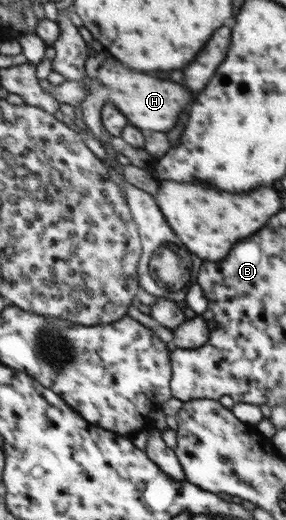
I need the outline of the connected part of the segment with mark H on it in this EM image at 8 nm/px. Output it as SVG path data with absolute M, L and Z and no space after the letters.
M103 49L95 51L93 56L86 59L86 75L81 82L85 82L89 93L78 106L83 111L83 121L89 131L97 137L101 125L101 113L104 105L109 102L139 129L149 129L149 131L169 131L177 125L179 117L187 111L187 107L193 103L191 93L173 81L161 81L155 77L149 77L145 73L135 73L129 67L121 65L117 59L107 55Z

